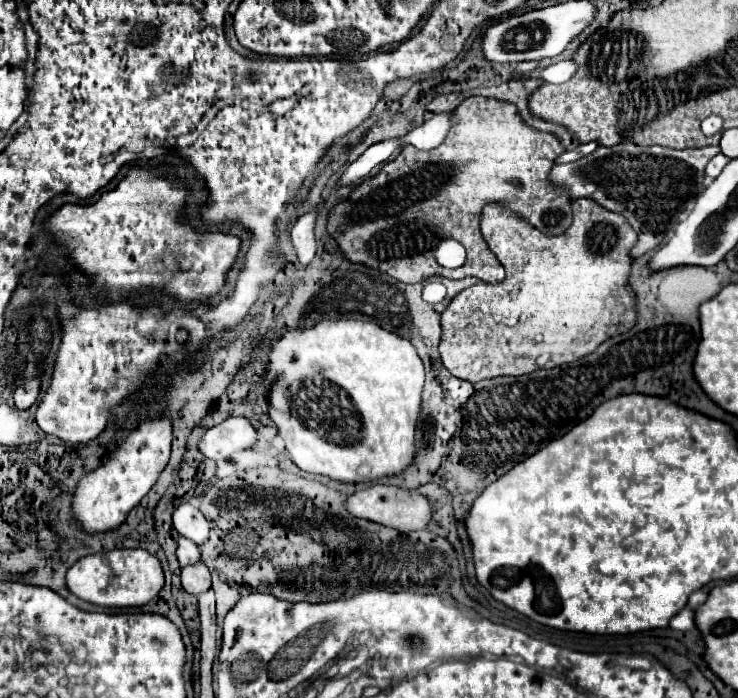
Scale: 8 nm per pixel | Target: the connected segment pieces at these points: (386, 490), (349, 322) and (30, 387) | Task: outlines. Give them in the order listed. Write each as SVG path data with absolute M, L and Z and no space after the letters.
M375 484L375 486L369 486L369 488L357 490L355 494L351 494L343 502L343 506L355 518L385 524L385 526L395 528L399 532L425 530L427 522L431 518L431 502L425 496L421 496L413 490L405 490L405 488L397 488L397 486L383 486L383 484Z
M341 318L341 320L323 320L323 322L313 324L311 328L297 326L293 330L287 330L285 336L281 336L269 352L269 360L267 360L267 366L265 366L265 380L263 380L265 386L263 386L261 392L269 402L267 414L273 420L283 444L285 444L285 450L289 452L291 460L301 470L311 472L311 474L323 474L323 476L329 476L329 478L341 480L341 482L359 484L359 482L371 482L371 480L381 478L381 476L397 474L413 462L411 458L413 458L413 452L415 452L415 430L417 430L417 418L419 418L419 408L421 408L423 380L425 380L423 362L417 356L413 344L407 338L381 328L375 322L355 324L353 318Z
M35 378L35 380L23 384L23 386L19 386L19 388L15 390L15 394L13 394L13 398L15 398L15 408L17 408L17 410L27 410L29 406L35 404L37 396L39 396L39 378Z

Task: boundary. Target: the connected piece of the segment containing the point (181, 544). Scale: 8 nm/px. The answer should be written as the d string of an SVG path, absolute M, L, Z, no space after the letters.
M179 536L179 540L177 540L177 560L179 560L181 566L185 566L185 564L193 564L193 562L201 560L197 544L193 544L191 540Z

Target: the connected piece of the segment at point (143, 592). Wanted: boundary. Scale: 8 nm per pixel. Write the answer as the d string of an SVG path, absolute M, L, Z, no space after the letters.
M111 550L85 556L67 570L67 588L77 598L103 608L141 608L163 588L159 560L145 550Z

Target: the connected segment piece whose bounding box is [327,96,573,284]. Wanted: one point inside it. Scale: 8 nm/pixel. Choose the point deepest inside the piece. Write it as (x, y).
(391, 222)

